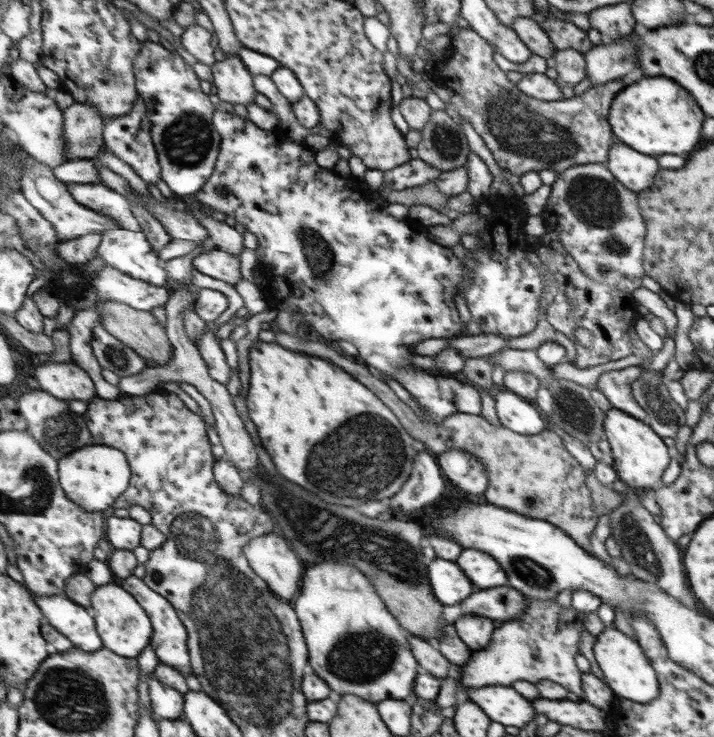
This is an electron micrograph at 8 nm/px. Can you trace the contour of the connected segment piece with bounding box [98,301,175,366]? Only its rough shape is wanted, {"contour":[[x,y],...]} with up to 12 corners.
{"contour":[[99,301],[103,325],[153,366],[175,358],[167,325],[148,311]]}

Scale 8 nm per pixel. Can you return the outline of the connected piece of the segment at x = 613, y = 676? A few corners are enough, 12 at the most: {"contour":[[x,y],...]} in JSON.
{"contour":[[608,627],[593,653],[618,698],[659,696],[645,652]]}

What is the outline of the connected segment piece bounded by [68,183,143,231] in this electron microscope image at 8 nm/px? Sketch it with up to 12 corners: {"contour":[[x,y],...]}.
{"contour":[[102,183],[68,184],[78,202],[143,230],[126,196]]}

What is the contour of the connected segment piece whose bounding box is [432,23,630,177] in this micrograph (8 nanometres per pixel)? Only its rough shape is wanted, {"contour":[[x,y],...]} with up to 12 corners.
{"contour":[[465,24],[434,81],[520,177],[606,163],[612,98],[524,94]]}

